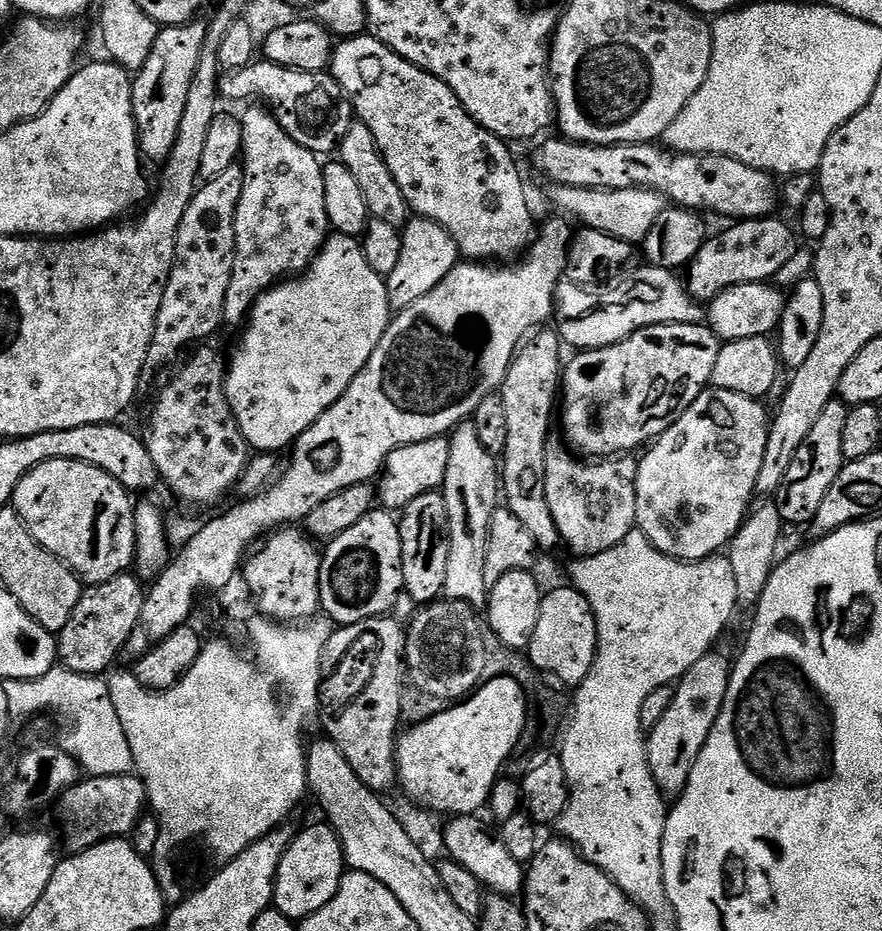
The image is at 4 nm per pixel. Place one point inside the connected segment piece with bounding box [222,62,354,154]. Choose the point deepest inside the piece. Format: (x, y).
(312, 108)

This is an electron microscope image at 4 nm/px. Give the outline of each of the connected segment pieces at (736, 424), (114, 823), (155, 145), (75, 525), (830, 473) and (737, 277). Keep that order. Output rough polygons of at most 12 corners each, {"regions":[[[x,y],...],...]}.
{"regions":[[[705,388],[636,465],[636,528],[727,549],[766,454],[759,399]],[[135,774],[84,778],[59,797],[67,851],[135,833]],[[208,24],[161,27],[132,81],[145,161],[178,142]],[[47,460],[10,504],[85,585],[136,558],[134,500],[110,473]],[[833,398],[798,446],[774,503],[811,525],[846,463],[849,405]],[[777,218],[736,220],[687,265],[688,293],[771,281],[798,251]]]}

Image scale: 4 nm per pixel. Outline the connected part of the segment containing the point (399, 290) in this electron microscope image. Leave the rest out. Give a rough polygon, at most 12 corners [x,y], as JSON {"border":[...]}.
{"border":[[409,219],[386,277],[399,310],[456,269],[460,250],[433,220]]}

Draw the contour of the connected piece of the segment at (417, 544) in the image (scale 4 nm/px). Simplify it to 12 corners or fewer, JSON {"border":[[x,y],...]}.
{"border":[[439,491],[403,509],[404,592],[444,596],[448,511]]}

